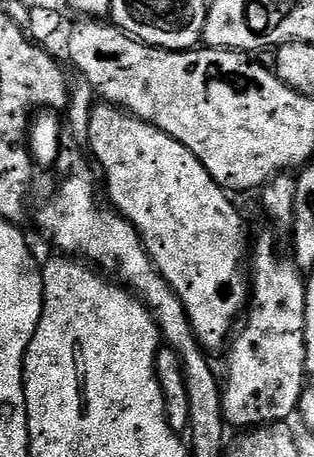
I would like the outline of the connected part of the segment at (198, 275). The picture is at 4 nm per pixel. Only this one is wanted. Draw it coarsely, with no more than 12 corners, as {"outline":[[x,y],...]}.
{"outline":[[120,107],[88,148],[207,353],[251,299],[244,217]]}

